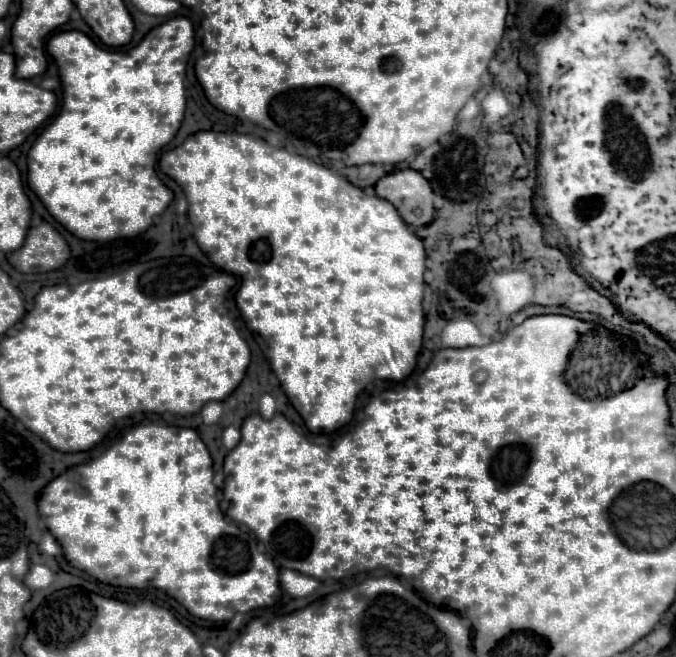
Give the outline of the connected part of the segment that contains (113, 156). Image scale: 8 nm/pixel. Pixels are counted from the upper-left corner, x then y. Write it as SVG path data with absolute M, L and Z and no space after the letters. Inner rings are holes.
M183 16L153 28L131 52L103 50L77 30L49 38L47 52L59 66L63 106L27 154L27 182L49 214L73 236L95 242L139 236L173 200L173 192L155 174L155 160L181 126L185 114L183 78L193 46L193 26Z

